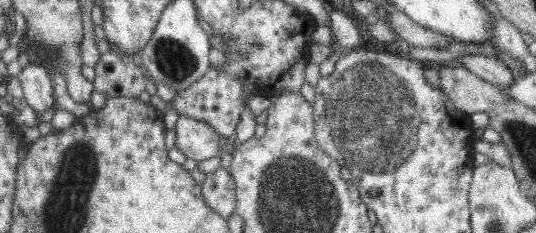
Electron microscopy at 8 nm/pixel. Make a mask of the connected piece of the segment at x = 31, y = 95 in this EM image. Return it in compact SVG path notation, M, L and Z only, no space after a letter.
M26 65L17 77L23 89L23 97L35 113L43 114L50 107L56 108L52 96L54 86L52 86L50 74L43 65Z

